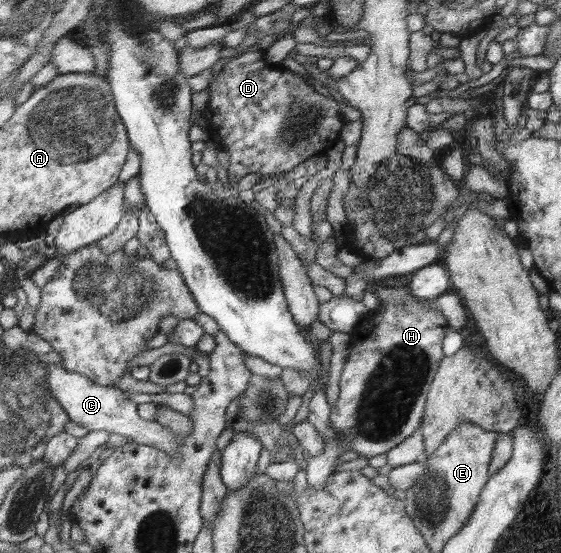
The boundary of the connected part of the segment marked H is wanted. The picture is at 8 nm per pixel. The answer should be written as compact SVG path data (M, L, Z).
M411 293L382 303L383 307L370 311L350 335L352 346L339 380L339 397L329 413L333 429L344 439L348 449L357 451L359 457L367 458L389 452L422 424L430 388L441 361L446 357L442 342L449 327L439 309L429 307L427 300L421 300Z

